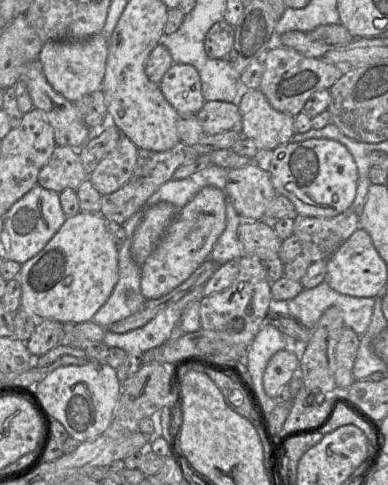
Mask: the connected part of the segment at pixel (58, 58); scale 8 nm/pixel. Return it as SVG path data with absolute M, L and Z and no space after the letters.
M102 33L80 41L49 41L39 53L38 60L51 87L64 98L75 102L84 95L102 90L108 55L108 41Z

